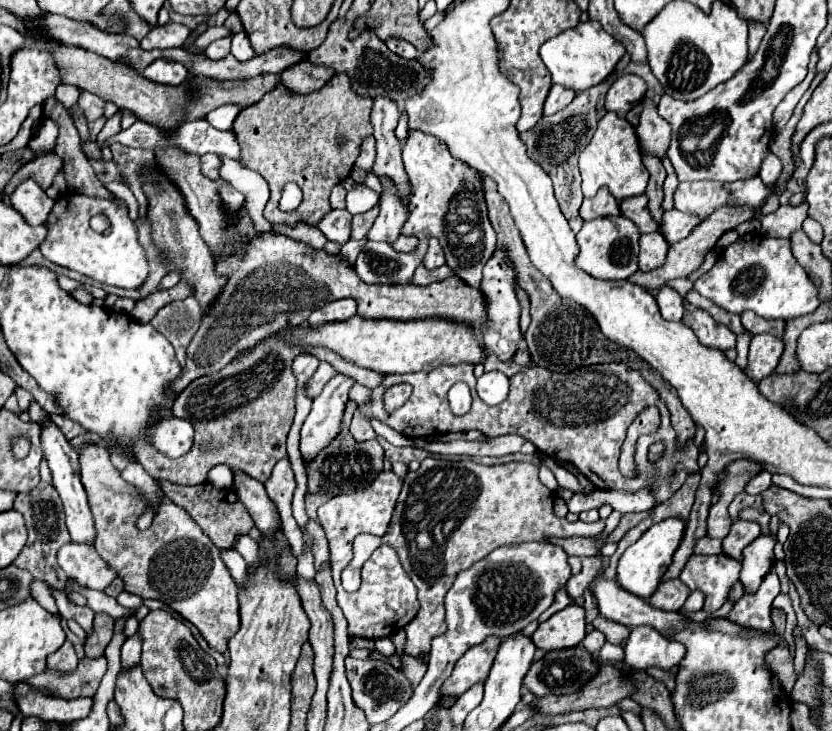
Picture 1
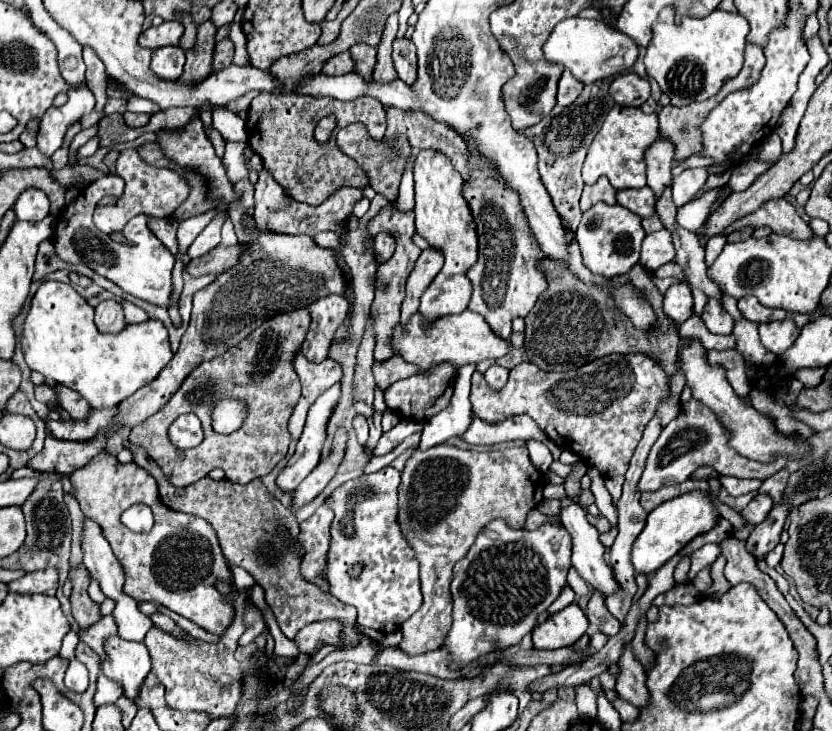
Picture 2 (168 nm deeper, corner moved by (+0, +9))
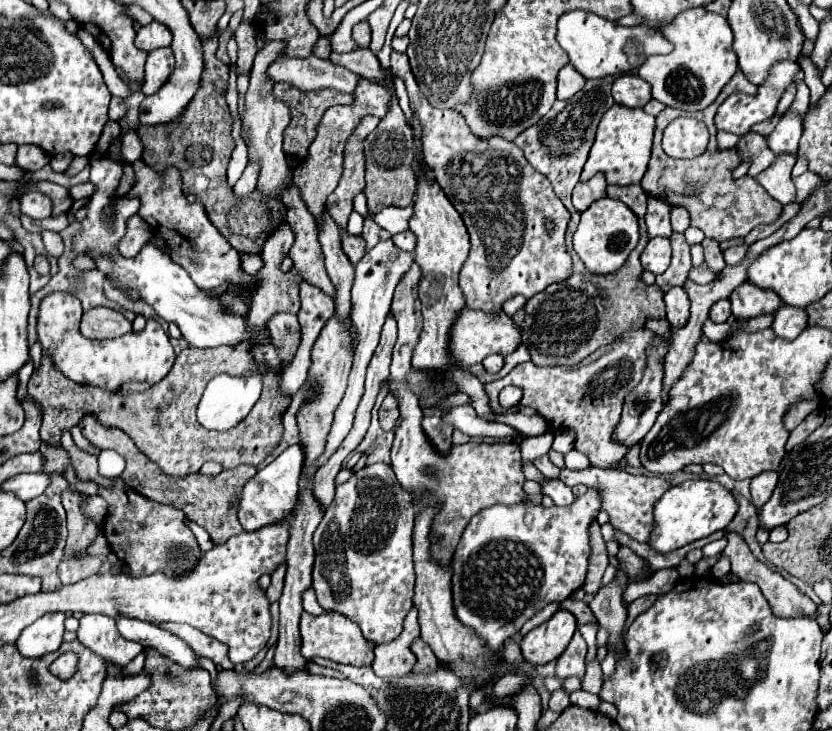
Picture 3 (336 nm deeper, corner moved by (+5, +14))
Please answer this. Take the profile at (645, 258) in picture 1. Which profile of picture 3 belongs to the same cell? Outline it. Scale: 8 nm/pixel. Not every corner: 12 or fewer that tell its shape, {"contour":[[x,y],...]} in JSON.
{"contour":[[670,240],[648,242],[640,260],[644,270],[664,274],[670,266]]}

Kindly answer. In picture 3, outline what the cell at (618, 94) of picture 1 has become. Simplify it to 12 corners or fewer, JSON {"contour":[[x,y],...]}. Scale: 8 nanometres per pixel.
{"contour":[[636,74],[616,78],[612,96],[628,108],[652,100],[648,82]]}

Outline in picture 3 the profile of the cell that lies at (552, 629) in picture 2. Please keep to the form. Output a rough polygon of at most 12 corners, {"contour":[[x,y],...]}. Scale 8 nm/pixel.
{"contour":[[558,610],[530,630],[520,648],[524,660],[542,666],[568,648],[576,618]]}

